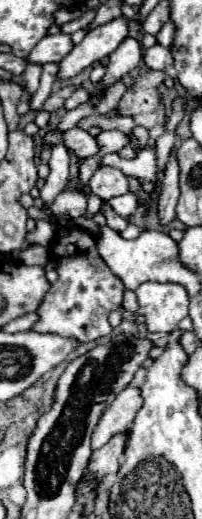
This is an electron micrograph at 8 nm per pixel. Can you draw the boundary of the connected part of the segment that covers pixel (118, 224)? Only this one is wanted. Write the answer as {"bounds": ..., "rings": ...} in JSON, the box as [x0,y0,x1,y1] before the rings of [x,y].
{"bounds":[100,204,128,232],"rings":[[[102,204],[100,212],[102,212],[102,216],[106,218],[106,226],[108,226],[108,228],[112,228],[112,230],[122,232],[122,230],[128,226],[128,222],[126,222],[122,216],[118,216],[118,214],[108,206],[108,204]]]}

